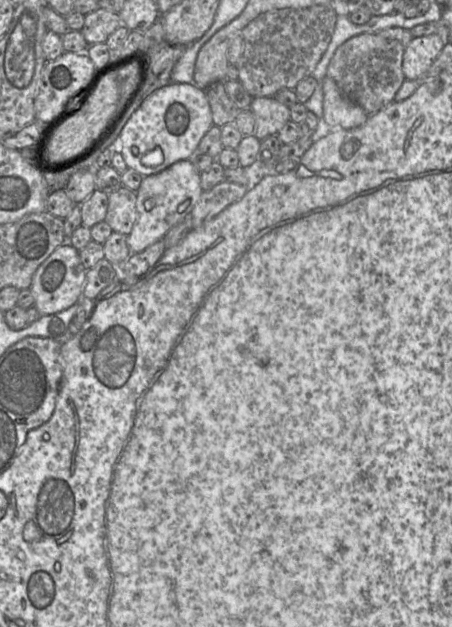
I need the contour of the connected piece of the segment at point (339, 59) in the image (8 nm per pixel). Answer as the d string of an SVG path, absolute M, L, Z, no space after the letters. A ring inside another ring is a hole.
M392 27L375 33L356 35L337 48L328 65L327 76L335 81L341 92L348 99L361 106L368 115L374 114L394 100L397 91L405 81L402 60L404 51L412 39L411 31L401 27Z

